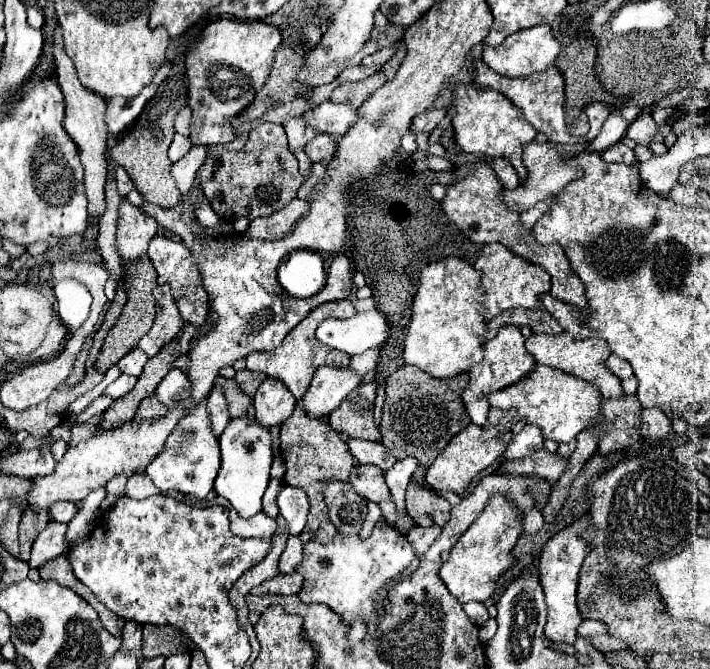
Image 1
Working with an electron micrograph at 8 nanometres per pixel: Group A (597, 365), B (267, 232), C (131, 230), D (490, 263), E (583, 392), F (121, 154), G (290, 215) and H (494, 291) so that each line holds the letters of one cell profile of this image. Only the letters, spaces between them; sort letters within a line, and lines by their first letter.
A
B G
C
D H
E
F

